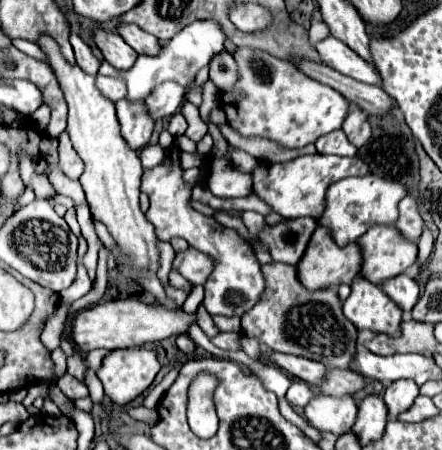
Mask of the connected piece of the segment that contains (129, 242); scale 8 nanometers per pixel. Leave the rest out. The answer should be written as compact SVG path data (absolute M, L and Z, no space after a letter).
M44 35L40 37L38 45L46 53L56 73L56 79L60 83L60 89L64 91L64 99L68 103L66 133L70 135L74 149L78 151L78 155L86 165L80 177L80 183L84 187L92 217L96 221L102 221L110 231L110 235L114 237L116 247L126 261L122 271L124 275L132 273L132 269L136 275L142 275L146 271L156 273L160 267L160 249L158 249L156 229L140 211L140 203L138 203L142 165L136 151L132 151L120 135L120 125L114 113L114 105L108 103L108 99L100 95L100 91L96 91L92 75L86 75L78 65L74 67L64 61L54 39L48 39Z

